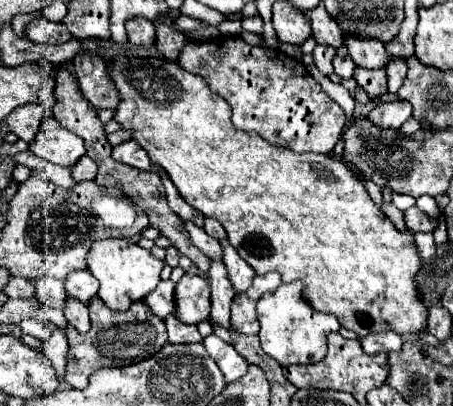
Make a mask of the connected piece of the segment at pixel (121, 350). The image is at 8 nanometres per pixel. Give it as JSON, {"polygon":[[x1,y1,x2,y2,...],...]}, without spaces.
{"polygon":[[95,295,89,301,89,315,91,329,87,333,79,333,71,325,67,325,65,329,65,335,69,339,65,381,71,389,85,389,89,375,101,367,119,367,147,359,167,343,163,319,153,315,153,311,143,301,133,301,127,311,113,311,105,307,105,303,101,303,101,299]]}

